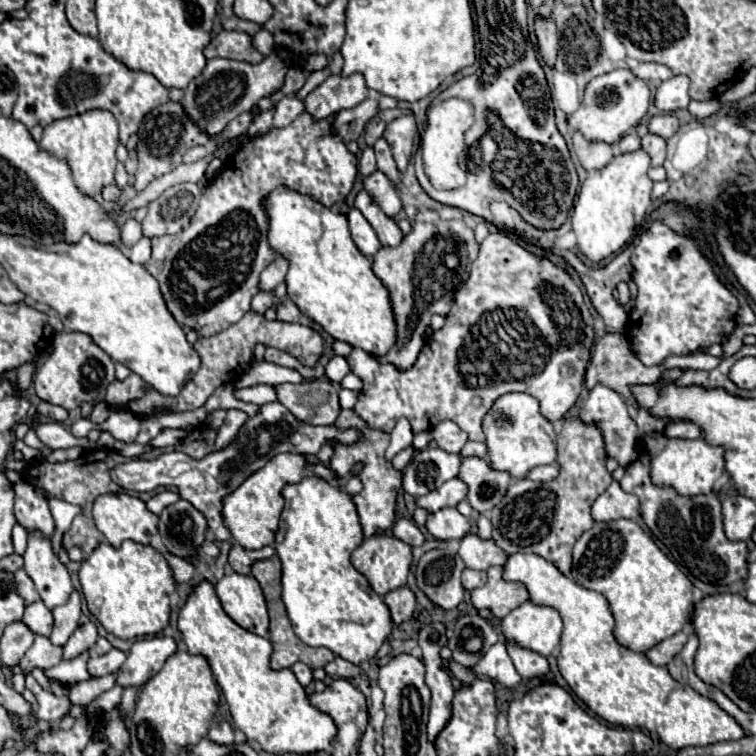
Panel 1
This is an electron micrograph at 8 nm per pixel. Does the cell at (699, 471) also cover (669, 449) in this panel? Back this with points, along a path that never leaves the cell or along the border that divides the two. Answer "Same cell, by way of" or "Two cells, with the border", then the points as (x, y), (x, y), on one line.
Same cell, by way of (697, 467), (684, 474), (678, 464)

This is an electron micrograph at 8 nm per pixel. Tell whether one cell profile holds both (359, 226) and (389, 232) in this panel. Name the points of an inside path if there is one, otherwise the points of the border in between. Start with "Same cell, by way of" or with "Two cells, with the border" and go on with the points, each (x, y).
Two cells, with the border (354, 207), (362, 212), (364, 218), (370, 222), (380, 239), (381, 247)

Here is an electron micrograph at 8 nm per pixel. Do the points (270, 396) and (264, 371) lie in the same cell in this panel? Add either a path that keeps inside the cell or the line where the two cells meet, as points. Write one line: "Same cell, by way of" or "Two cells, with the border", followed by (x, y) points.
Two cells, with the border (235, 389), (257, 386), (258, 384), (271, 384), (272, 386), (276, 387)

